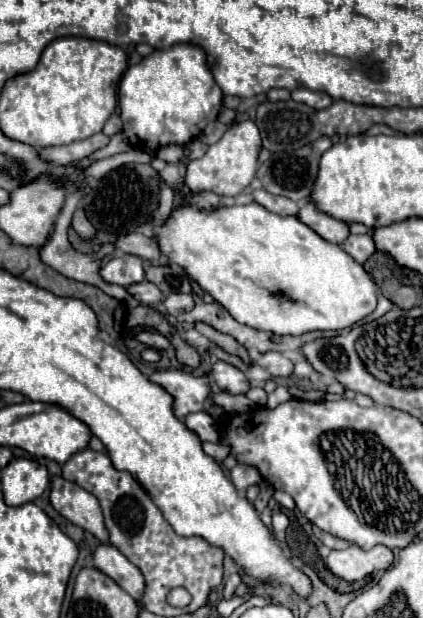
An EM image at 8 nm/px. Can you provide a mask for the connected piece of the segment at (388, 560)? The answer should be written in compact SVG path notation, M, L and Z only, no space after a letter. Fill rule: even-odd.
M349 546L347 550L333 550L325 558L325 564L335 576L355 582L377 570L387 570L393 564L393 552L385 546L373 546L367 552L357 546Z

